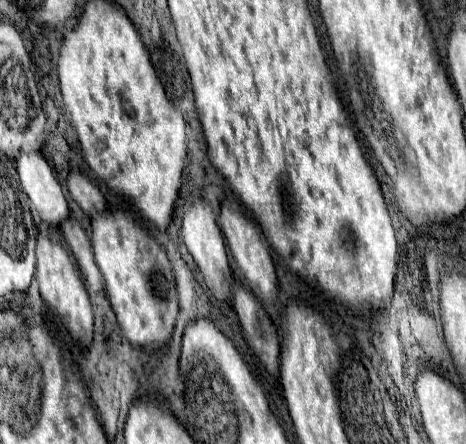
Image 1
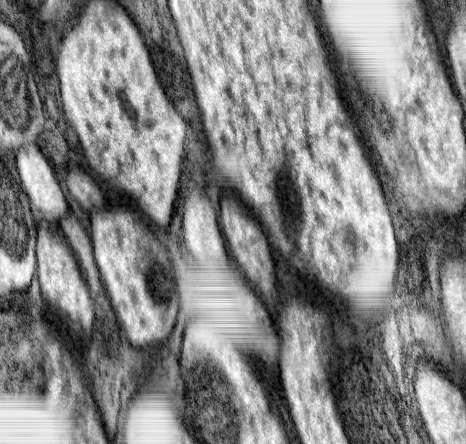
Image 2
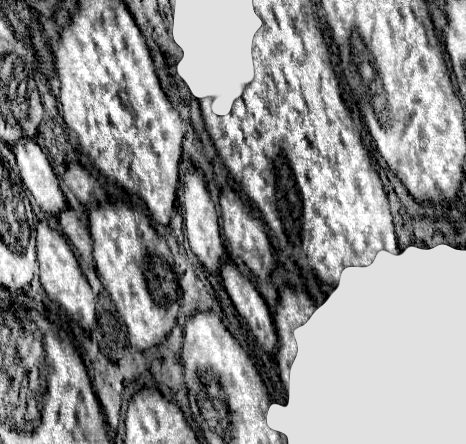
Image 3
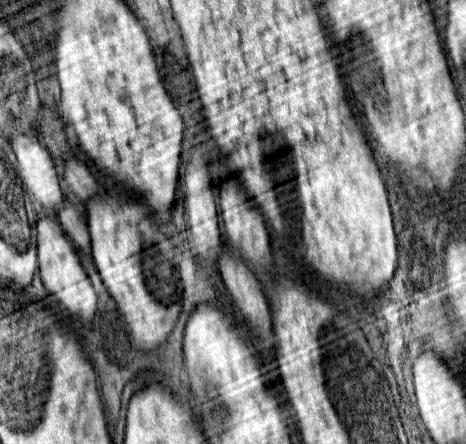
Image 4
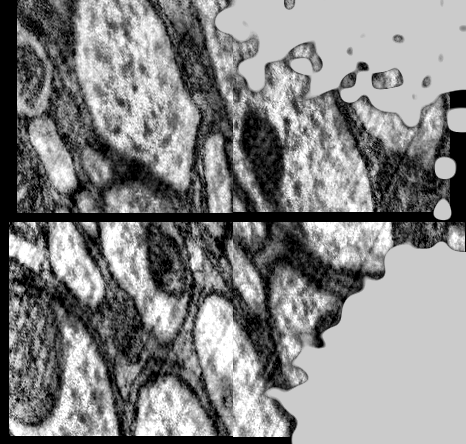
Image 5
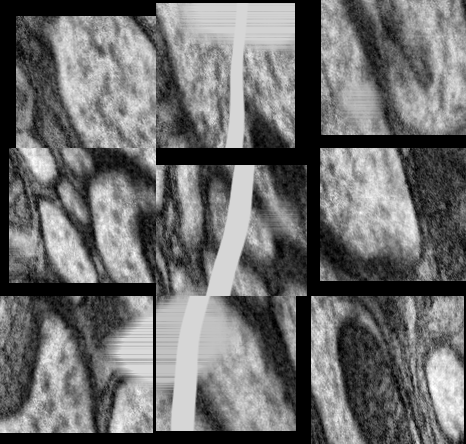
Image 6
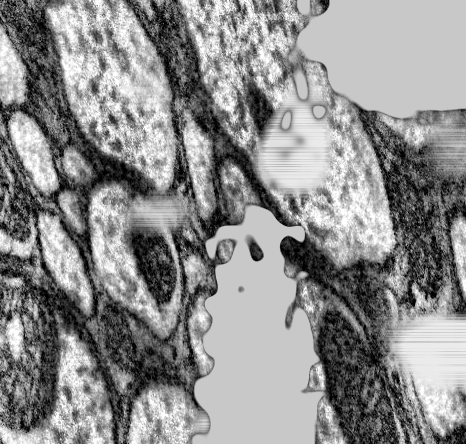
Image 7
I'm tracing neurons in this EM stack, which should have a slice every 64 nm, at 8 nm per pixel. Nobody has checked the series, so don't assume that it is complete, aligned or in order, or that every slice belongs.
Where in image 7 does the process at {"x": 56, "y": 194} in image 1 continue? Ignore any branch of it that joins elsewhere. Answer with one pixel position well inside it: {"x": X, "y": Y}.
{"x": 34, "y": 148}

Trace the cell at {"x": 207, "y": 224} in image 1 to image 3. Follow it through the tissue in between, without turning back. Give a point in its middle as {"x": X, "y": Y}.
{"x": 202, "y": 231}

